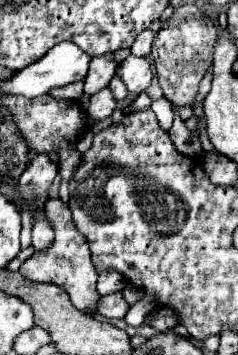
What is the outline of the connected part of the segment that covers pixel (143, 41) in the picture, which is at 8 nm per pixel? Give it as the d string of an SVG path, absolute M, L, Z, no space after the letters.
M153 23L149 29L145 29L145 33L141 33L137 37L137 41L131 45L131 53L135 57L147 57L149 51L151 51L151 43L153 43L153 37L157 35L157 31L161 29L161 23Z

